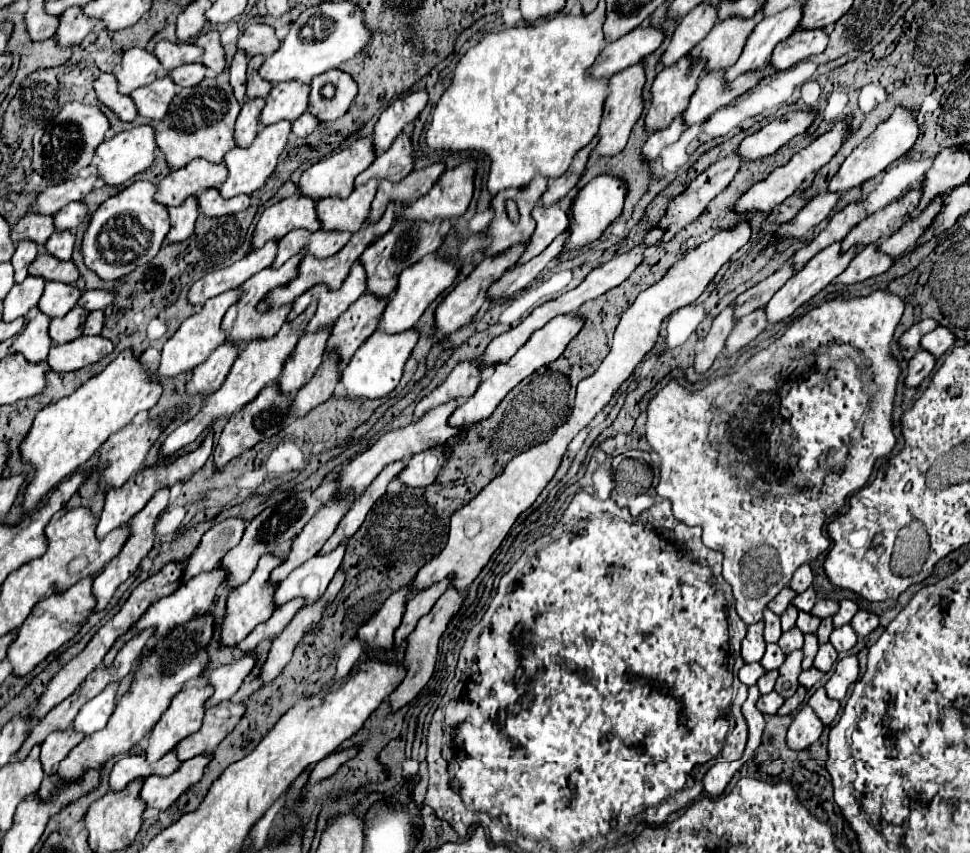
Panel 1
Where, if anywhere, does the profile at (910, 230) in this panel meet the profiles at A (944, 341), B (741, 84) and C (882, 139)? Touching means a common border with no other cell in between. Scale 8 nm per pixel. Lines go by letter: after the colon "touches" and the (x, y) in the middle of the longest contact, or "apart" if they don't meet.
A: apart
B: apart
C: apart

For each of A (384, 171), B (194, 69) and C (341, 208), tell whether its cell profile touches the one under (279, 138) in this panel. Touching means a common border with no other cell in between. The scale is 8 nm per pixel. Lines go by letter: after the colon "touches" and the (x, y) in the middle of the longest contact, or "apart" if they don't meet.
A: apart
B: apart
C: apart

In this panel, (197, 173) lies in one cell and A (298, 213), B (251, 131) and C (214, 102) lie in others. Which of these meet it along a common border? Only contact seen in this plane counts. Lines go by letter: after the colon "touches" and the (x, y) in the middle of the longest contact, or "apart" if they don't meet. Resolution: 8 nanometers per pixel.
A: apart
B: apart
C: touches (198, 157)

